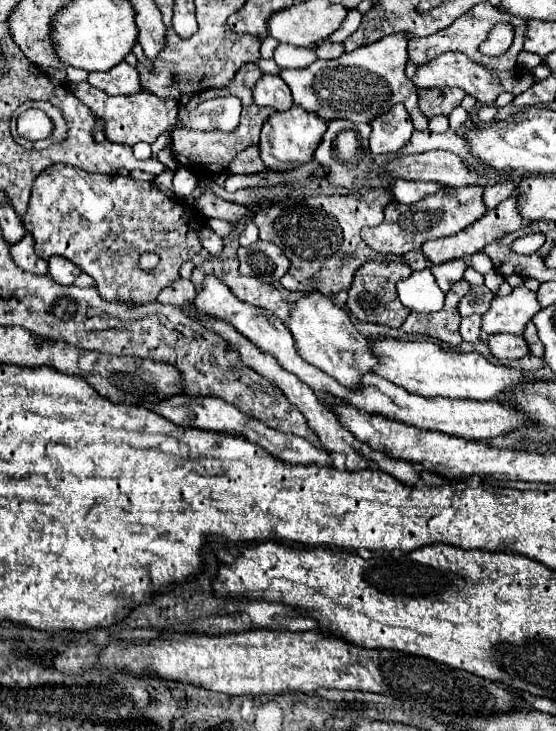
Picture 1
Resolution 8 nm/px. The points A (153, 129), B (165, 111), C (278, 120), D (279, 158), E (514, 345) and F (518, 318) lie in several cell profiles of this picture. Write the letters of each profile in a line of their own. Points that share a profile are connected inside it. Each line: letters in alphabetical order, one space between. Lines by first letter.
A B
C D
E
F

